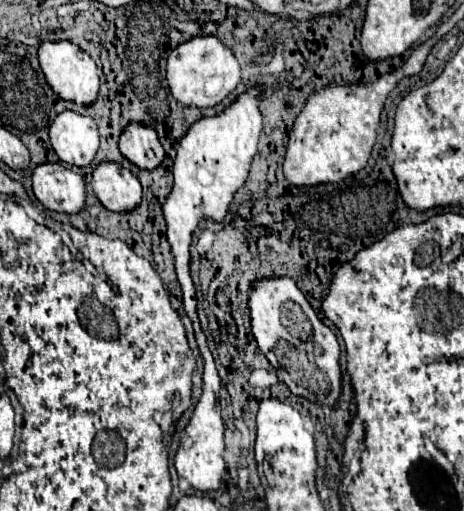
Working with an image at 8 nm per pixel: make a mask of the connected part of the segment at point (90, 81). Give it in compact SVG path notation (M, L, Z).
M60 40L60 42L42 42L38 48L38 60L40 60L40 68L46 76L48 86L62 98L62 100L70 100L82 106L88 106L96 100L98 96L98 68L94 64L94 60L76 44L68 42L68 40Z

